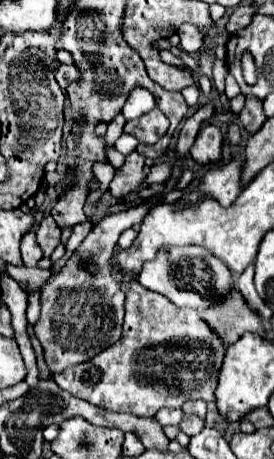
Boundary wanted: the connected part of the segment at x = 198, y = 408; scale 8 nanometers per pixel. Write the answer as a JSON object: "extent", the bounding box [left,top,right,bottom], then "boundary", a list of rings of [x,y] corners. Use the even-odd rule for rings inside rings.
{"extent":[181,401,207,419],"boundary":[[[189,401],[189,403],[185,403],[181,409],[183,409],[185,415],[195,415],[195,417],[199,417],[199,419],[205,419],[205,413],[207,413],[205,401]]]}

